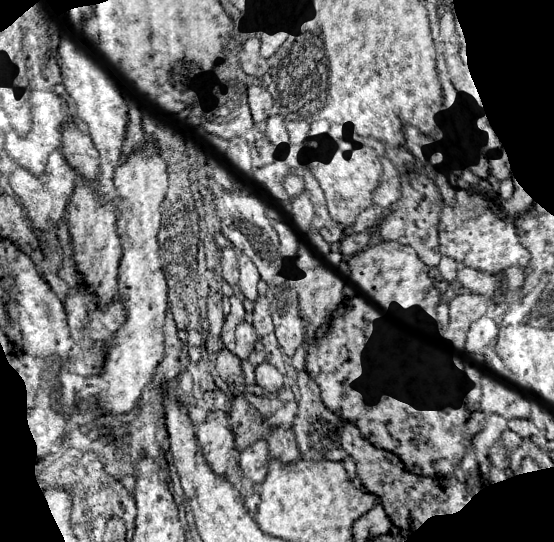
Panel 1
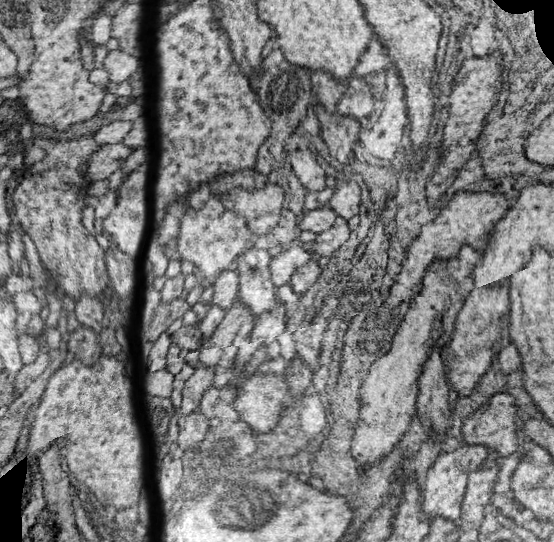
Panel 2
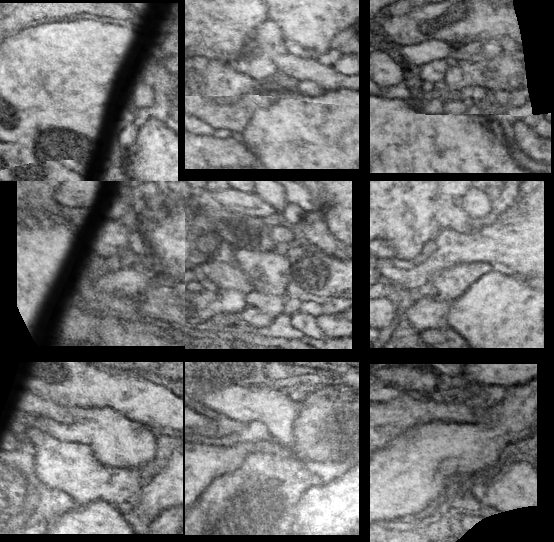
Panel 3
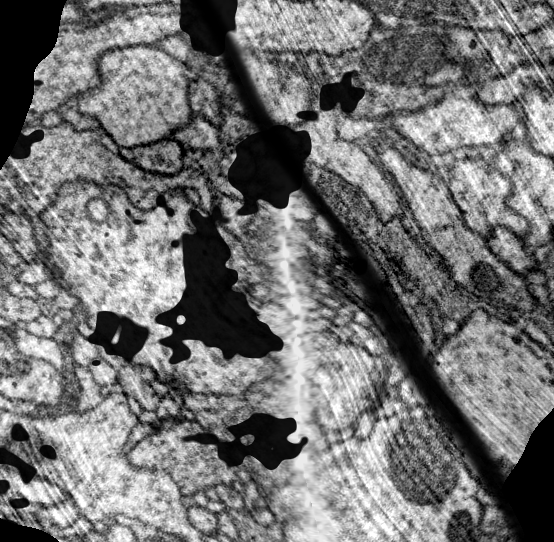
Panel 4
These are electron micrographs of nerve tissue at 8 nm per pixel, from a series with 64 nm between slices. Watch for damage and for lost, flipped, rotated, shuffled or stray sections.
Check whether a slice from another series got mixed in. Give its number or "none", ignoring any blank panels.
none

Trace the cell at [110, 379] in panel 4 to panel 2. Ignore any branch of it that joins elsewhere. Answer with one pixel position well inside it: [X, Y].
[111, 134]

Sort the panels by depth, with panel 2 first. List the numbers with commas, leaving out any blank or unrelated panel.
2, 1, 4, 3

